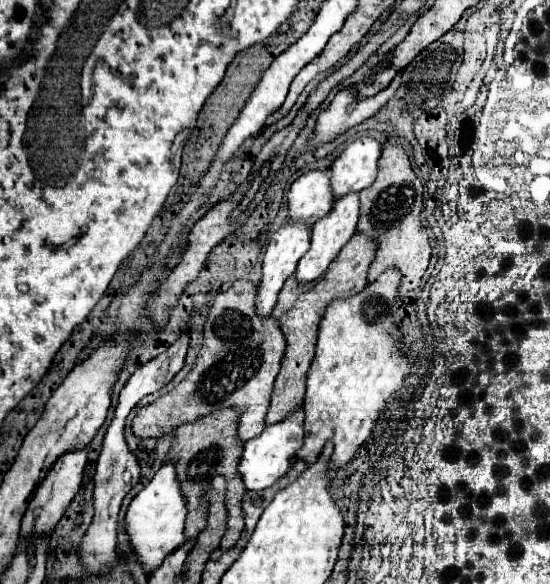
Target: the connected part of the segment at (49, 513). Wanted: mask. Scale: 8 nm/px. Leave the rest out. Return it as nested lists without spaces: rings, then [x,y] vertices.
[[[87,446],[81,450],[71,450],[65,452],[57,458],[57,462],[51,466],[51,470],[47,472],[47,476],[43,478],[43,482],[39,484],[39,490],[33,494],[29,508],[23,516],[23,524],[21,524],[21,534],[35,534],[35,530],[45,530],[51,534],[55,524],[59,522],[59,518],[63,516],[65,508],[69,506],[69,502],[73,500],[73,496],[79,492],[81,480],[83,480],[83,470],[87,464]]]

